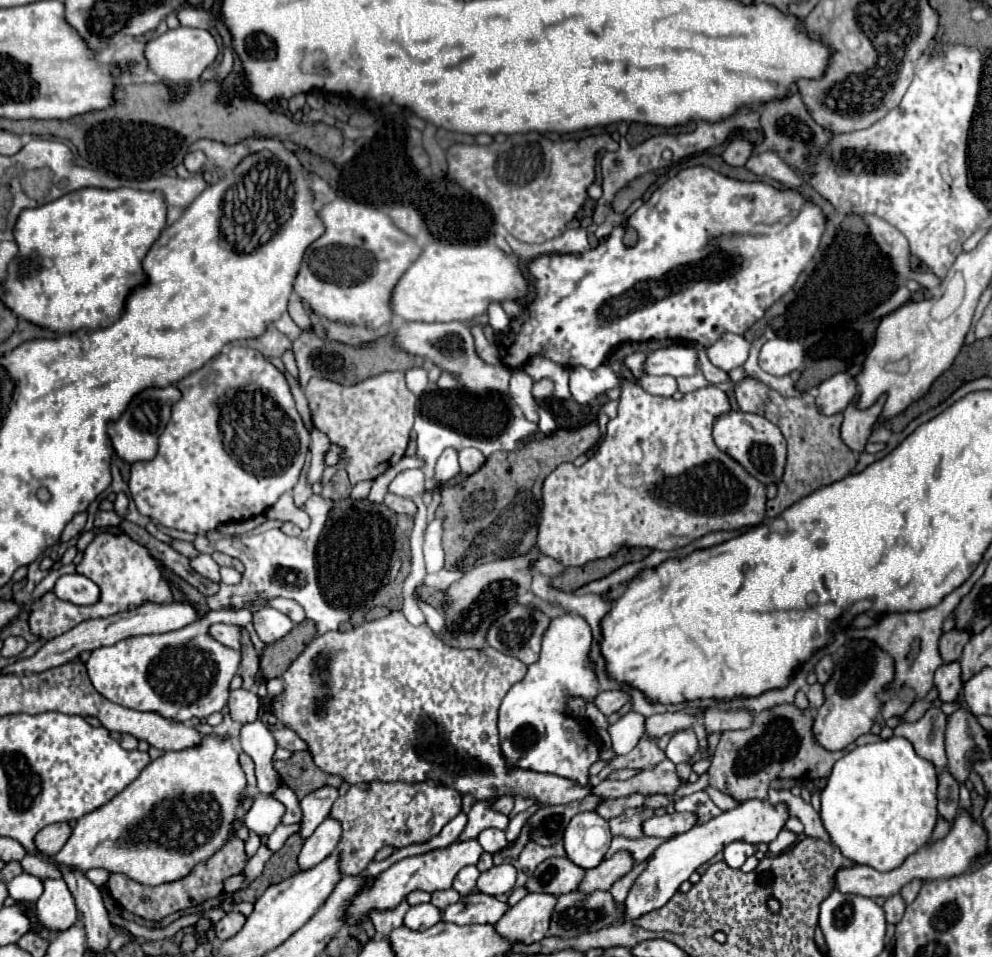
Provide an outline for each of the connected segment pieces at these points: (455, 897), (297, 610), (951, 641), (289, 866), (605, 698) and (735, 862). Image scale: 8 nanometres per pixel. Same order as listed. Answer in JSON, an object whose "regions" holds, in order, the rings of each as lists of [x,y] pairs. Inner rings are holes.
{"regions":[[[[455,888],[441,890],[441,892],[433,892],[433,894],[431,894],[431,904],[437,906],[439,910],[445,910],[447,906],[451,906],[451,904],[455,904],[455,902],[459,902],[459,900],[461,900],[461,896],[459,896],[459,892],[457,892]]],[[[275,598],[275,600],[271,602],[271,606],[275,606],[279,612],[283,612],[283,614],[291,616],[291,620],[293,620],[295,624],[299,624],[299,622],[303,622],[303,620],[305,620],[305,612],[303,612],[303,608],[301,608],[297,602],[293,602],[293,600]]],[[[953,628],[953,630],[945,632],[941,636],[941,640],[939,640],[939,652],[941,652],[943,662],[959,660],[961,654],[963,654],[963,646],[967,644],[967,640],[969,640],[969,632],[965,632],[965,630]]],[[[291,836],[285,842],[285,846],[267,860],[263,874],[257,880],[253,880],[247,890],[233,894],[233,902],[235,904],[239,904],[239,902],[253,904],[257,900],[257,896],[261,896],[261,892],[265,892],[269,886],[295,876],[299,872],[297,856],[299,856],[301,846],[303,846],[303,840],[299,836]]],[[[599,692],[595,698],[593,698],[593,704],[605,714],[605,716],[611,716],[613,712],[617,712],[623,704],[629,702],[629,696],[625,692]]],[[[733,842],[723,848],[723,860],[729,868],[741,868],[743,862],[753,854],[755,854],[755,846],[745,842]]]]}

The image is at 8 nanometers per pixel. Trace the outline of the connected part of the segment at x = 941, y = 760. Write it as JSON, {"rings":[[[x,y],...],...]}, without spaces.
{"rings":[[[931,706],[917,722],[901,722],[893,734],[907,738],[921,758],[933,762],[937,768],[945,768],[945,722],[947,716],[943,710]]]}

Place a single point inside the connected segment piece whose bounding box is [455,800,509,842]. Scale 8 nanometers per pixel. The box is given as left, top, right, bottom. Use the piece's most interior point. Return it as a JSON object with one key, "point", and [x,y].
{"point":[481,817]}

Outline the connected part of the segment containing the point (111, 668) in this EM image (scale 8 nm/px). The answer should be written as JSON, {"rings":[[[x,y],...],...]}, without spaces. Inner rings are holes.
{"rings":[[[211,610],[201,620],[165,634],[133,636],[113,646],[103,646],[91,652],[87,672],[93,688],[107,700],[133,710],[159,712],[165,718],[179,722],[191,718],[207,718],[219,712],[229,698],[229,682],[237,674],[241,654],[237,650],[217,644],[209,636],[209,626],[215,622],[247,626],[251,622],[249,610]]]}

